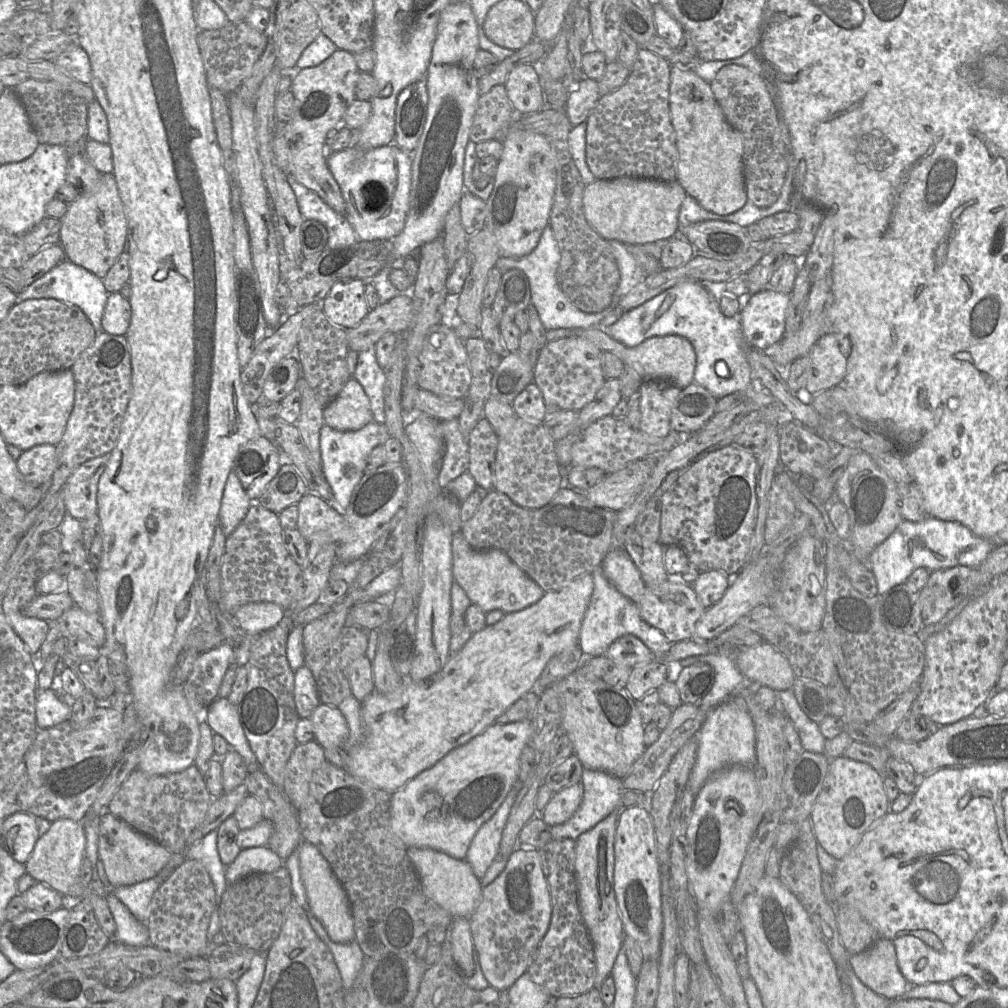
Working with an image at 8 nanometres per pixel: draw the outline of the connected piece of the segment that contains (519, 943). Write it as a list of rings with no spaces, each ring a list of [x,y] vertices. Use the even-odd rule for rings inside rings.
[[[516,848],[505,869],[488,886],[470,918],[475,953],[489,985],[508,990],[529,968],[552,915],[551,894],[541,866],[539,848]]]

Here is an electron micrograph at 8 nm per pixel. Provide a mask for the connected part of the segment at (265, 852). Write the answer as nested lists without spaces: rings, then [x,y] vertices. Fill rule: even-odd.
[[[267,846],[242,849],[236,859],[226,866],[225,877],[229,884],[250,874],[270,873],[283,866],[283,860]]]

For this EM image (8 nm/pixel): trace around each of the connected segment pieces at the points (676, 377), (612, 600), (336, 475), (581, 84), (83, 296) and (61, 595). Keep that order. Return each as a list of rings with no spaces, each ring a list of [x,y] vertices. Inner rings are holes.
[[[558,328],[550,329],[546,332],[548,342],[568,337],[583,337],[594,343],[602,352],[611,352],[619,357],[624,365],[633,368],[642,379],[659,379],[670,382],[681,390],[694,382],[694,372],[696,366],[696,353],[692,343],[679,335],[655,336],[643,341],[635,347],[627,347],[609,336],[605,331],[599,328]]]
[[[602,566],[592,573],[594,590],[584,615],[579,636],[579,645],[586,657],[605,656],[609,646],[618,638],[632,634],[656,655],[663,657],[671,648],[672,642],[658,628],[648,624],[640,615],[638,605],[623,595],[606,578]]]
[[[372,421],[356,431],[338,431],[323,425],[320,432],[322,471],[330,484],[336,505],[345,510],[359,480],[365,473],[368,457],[372,450],[384,444],[391,435],[386,424]]]
[[[583,77],[574,85],[570,85],[565,105],[565,112],[570,124],[576,126],[585,122],[600,97],[597,80]]]
[[[63,259],[43,276],[24,288],[16,296],[16,303],[27,299],[56,299],[78,306],[88,318],[96,333],[102,331],[101,318],[108,297],[102,279],[69,260]]]
[[[68,591],[37,595],[22,609],[22,614],[46,621],[59,618],[75,603]]]

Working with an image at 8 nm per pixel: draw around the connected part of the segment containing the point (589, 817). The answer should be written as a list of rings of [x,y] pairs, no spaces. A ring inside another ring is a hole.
[[[584,768],[582,784],[584,795],[578,810],[565,823],[551,826],[553,839],[571,838],[577,840],[581,834],[593,828],[610,813],[620,807],[624,807],[621,801],[622,794],[625,791],[622,784],[622,778],[618,778],[605,771]]]

